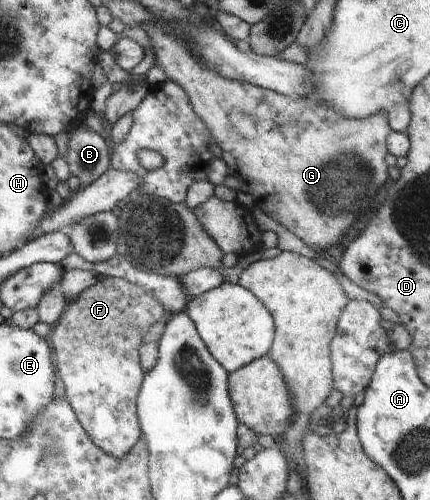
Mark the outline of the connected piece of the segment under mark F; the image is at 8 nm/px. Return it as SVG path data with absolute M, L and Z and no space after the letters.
M106 277L75 298L54 325L50 341L55 349L59 378L65 385L64 396L95 446L115 458L127 456L142 438L135 400L146 373L141 365L142 341L146 332L156 322L166 322L169 314L152 292L119 277Z

